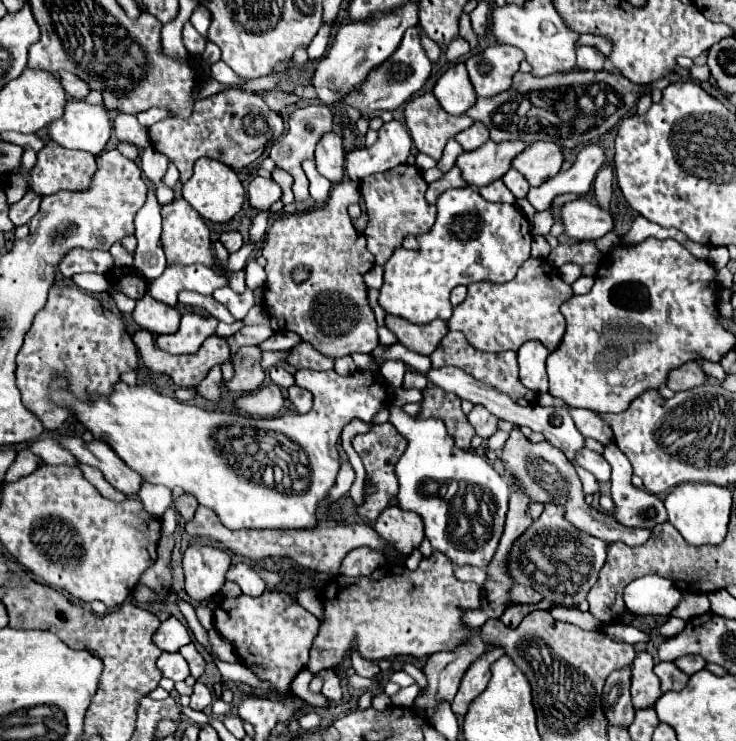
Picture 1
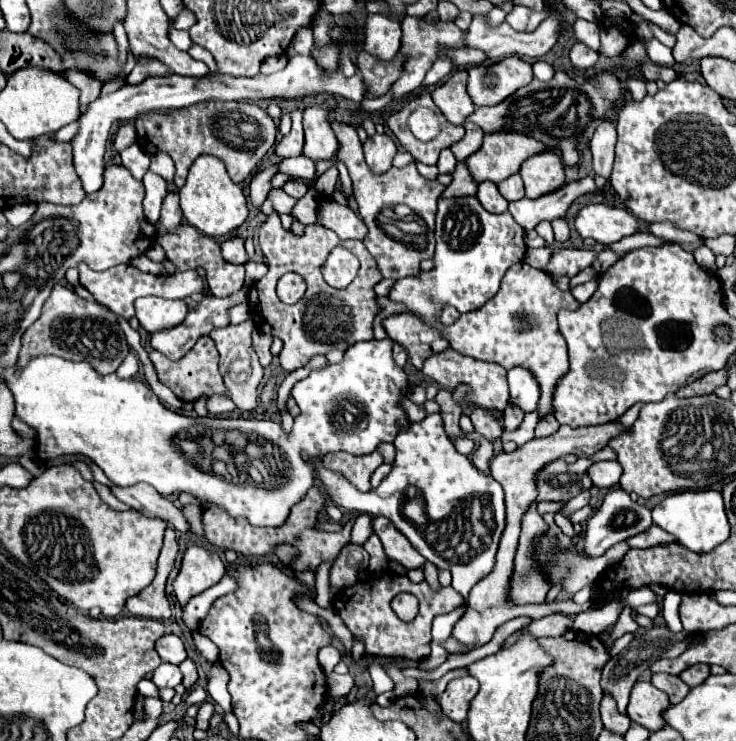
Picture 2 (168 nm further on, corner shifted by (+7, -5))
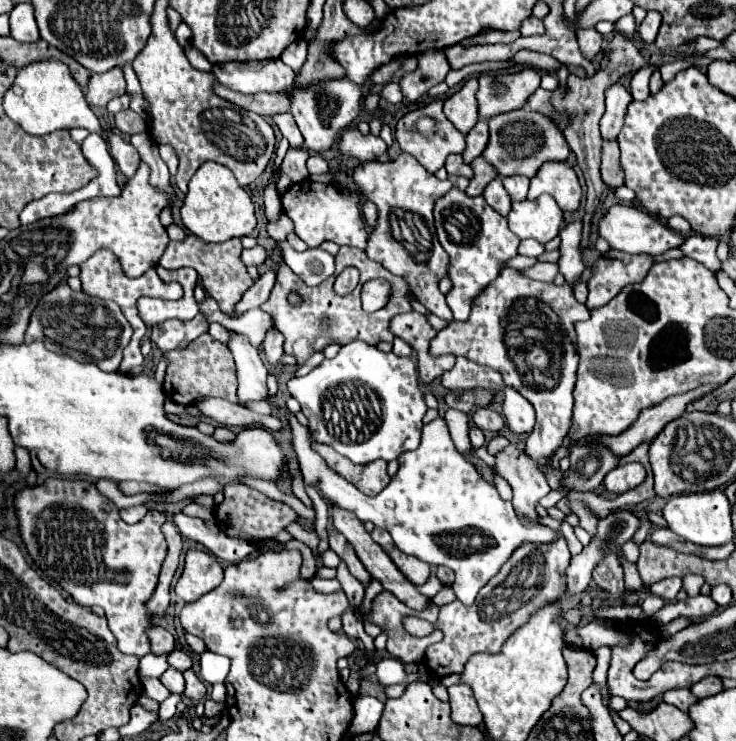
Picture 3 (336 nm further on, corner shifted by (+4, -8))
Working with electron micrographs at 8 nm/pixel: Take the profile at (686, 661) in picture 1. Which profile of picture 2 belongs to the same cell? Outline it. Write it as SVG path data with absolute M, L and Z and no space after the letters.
M695 664L695 666L691 666L689 670L685 670L685 672L681 674L681 680L683 680L687 686L695 688L695 686L703 684L703 682L707 680L707 676L709 676L709 666L707 666L707 664Z

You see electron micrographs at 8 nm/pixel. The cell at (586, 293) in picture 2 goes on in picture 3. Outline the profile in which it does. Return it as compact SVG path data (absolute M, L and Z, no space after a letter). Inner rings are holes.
M608 251L602 255L594 265L594 275L588 281L588 309L596 309L606 305L614 295L620 293L624 285L642 281L648 269L652 267L652 257L648 255L630 255L630 253L618 253ZM606 255L620 255L620 259L610 259Z

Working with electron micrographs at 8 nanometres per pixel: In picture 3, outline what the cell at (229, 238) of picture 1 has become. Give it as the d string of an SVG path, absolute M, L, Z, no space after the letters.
M252 247L252 249L244 249L242 251L242 259L244 259L244 263L246 263L246 267L248 265L256 265L256 267L260 267L266 259L268 259L268 253L266 253L266 249L264 247Z

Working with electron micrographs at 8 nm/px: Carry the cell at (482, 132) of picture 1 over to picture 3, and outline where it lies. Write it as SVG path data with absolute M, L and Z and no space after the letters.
M478 121L478 125L474 125L472 131L466 135L466 149L462 153L462 159L468 163L474 157L482 155L486 143L488 143L488 123L486 121Z

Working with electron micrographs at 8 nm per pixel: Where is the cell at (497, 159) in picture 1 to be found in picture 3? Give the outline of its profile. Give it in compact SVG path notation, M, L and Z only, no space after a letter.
M530 109L508 111L490 119L490 141L482 153L482 157L498 171L498 177L524 175L532 177L542 163L546 161L564 161L570 149L564 135L556 129L556 125Z

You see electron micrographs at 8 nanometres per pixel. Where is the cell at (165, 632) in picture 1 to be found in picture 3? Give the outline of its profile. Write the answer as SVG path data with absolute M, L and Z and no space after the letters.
M174 649L172 653L168 653L168 665L178 669L178 671L186 671L192 667L192 661L182 649Z

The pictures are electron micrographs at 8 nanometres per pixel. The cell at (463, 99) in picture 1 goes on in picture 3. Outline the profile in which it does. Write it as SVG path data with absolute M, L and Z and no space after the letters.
M472 77L472 79L464 81L460 91L456 91L454 95L450 95L444 101L446 117L464 135L478 123L478 105L476 105L476 97L474 97L476 89L478 89L478 81L476 81L476 77Z

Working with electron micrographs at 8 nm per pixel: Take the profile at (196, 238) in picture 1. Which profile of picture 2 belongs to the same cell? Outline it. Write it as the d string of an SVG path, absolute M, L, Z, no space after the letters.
M167 188L167 196L163 200L161 218L155 224L159 228L159 234L175 230L181 224L181 218L183 218L183 214L181 214L181 208L179 208L179 196Z

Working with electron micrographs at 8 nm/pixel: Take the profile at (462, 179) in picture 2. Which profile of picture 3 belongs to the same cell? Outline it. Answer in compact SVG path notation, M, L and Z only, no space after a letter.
M476 157L470 165L472 165L472 171L474 171L474 177L470 179L466 193L470 197L478 197L478 195L482 195L484 187L496 177L496 169L492 165L488 165L482 157Z

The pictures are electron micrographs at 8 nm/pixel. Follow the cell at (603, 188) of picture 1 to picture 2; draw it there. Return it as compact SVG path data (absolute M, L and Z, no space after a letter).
M603 120L591 142L589 142L589 148L593 152L593 168L595 168L595 174L601 174L601 176L611 176L611 168L613 168L613 148L615 148L615 142L617 142L617 132L615 132L615 124L611 120Z

